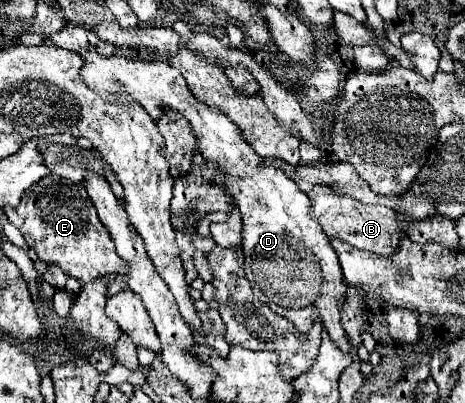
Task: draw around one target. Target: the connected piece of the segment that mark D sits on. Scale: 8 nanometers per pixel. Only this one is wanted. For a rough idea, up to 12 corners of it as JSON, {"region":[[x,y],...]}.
{"region":[[82,51],[81,80],[189,120],[241,212],[245,274],[301,332],[347,286],[309,196],[169,62]]}

